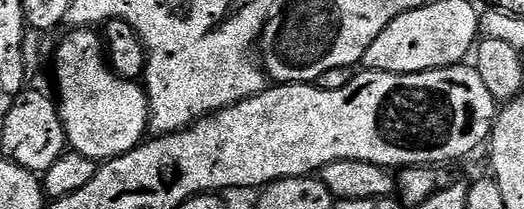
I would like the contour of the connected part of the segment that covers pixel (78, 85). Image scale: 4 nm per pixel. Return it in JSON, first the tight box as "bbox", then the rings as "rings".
{"bbox":[56,30,150,164],"rings":[[[72,30],[64,39],[60,42],[60,47],[56,50],[56,90],[60,93],[60,98],[58,97],[58,109],[60,111],[60,119],[64,125],[64,137],[66,139],[67,145],[71,147],[73,151],[87,158],[92,158],[97,164],[103,164],[110,158],[117,158],[122,156],[126,152],[136,149],[141,142],[145,141],[146,135],[144,133],[149,133],[150,130],[150,115],[148,112],[148,92],[144,89],[143,85],[139,81],[124,78],[121,74],[115,74],[112,71],[112,67],[109,66],[106,57],[106,51],[104,49],[104,43],[102,41],[101,35],[96,34],[92,30]]]}

